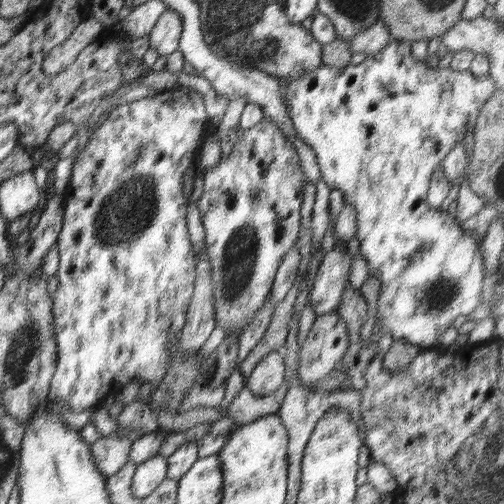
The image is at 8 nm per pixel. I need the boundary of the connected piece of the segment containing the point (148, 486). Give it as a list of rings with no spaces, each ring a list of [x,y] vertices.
[[[158,454],[141,462],[131,480],[131,493],[136,498],[147,498],[167,478],[167,458]]]

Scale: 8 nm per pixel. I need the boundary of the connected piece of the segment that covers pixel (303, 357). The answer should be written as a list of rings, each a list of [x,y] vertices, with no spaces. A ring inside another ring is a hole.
[[[338,313],[317,316],[298,356],[297,374],[302,386],[330,374],[348,347],[347,326]]]

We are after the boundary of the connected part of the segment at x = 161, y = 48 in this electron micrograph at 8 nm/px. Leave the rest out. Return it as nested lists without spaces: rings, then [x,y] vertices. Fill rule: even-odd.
[[[166,9],[148,34],[149,46],[159,55],[167,55],[179,47],[182,34],[182,19],[174,9]]]

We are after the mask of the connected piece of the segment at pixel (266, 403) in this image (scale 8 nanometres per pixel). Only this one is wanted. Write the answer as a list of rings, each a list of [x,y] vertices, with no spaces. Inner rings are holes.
[[[286,378],[278,387],[278,390],[262,398],[254,397],[248,387],[242,387],[240,393],[226,408],[227,416],[233,418],[238,425],[254,422],[254,420],[258,420],[258,418],[268,414],[278,414],[287,392]]]

